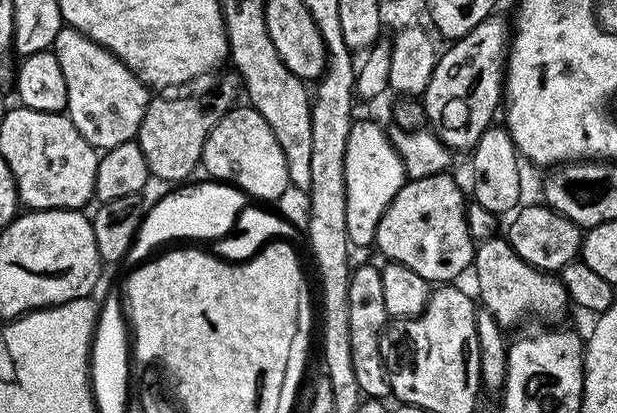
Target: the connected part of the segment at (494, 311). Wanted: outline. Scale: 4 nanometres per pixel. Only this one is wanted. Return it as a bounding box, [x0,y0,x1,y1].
[471,236,571,328]

